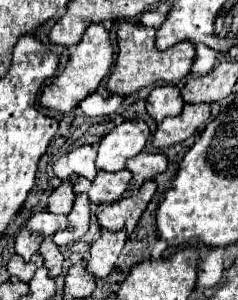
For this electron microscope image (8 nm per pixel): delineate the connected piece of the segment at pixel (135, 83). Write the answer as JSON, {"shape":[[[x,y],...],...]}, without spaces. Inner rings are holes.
{"shape":[[[120,22],[118,26],[118,52],[116,52],[116,62],[112,68],[112,74],[106,82],[106,90],[110,94],[118,94],[118,96],[130,96],[134,92],[138,92],[144,86],[150,86],[154,82],[168,82],[168,84],[176,84],[178,80],[182,80],[188,72],[190,66],[194,62],[194,44],[192,42],[180,42],[176,46],[172,46],[170,50],[156,50],[154,46],[154,28],[146,28],[142,24],[136,22]]]}

